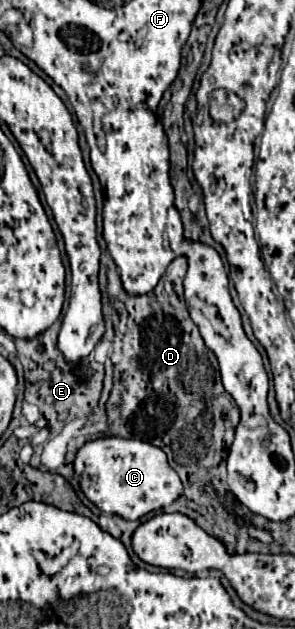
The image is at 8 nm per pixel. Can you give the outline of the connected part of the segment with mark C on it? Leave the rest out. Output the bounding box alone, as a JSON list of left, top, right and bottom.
[74,437,182,521]

